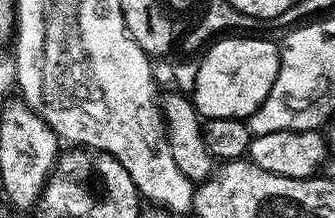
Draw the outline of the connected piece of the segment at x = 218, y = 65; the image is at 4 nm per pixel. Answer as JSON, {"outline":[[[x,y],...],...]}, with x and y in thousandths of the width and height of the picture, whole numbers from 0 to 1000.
{"outline":[[[672,165],[663,193],[639,188],[609,234],[612,271],[588,303],[588,344],[576,358],[570,463],[603,546],[713,541],[740,550],[797,459],[821,349],[833,349],[839,234],[830,197],[800,193],[767,165]]]}

